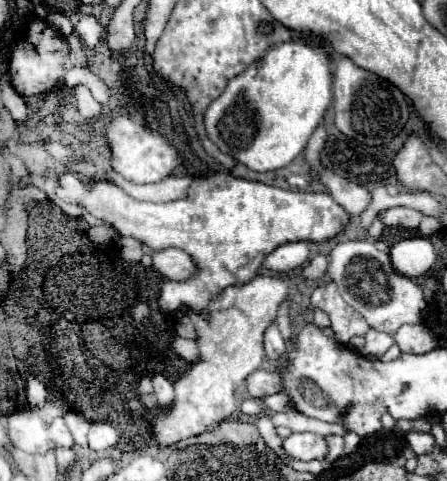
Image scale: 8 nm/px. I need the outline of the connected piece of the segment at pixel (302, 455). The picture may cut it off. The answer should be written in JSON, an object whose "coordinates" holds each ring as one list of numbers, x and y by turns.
{"coordinates":[[301,432,301,434,291,434,285,442,283,448,287,450,289,456,297,458,297,460,325,460,329,446,327,440,321,434,313,434,313,432]]}

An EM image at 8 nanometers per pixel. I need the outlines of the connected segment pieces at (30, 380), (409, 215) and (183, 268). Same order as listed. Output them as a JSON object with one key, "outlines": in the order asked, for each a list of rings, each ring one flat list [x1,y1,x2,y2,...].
{"outlines":[[[25,372,25,380,27,380,27,402,31,408,41,408,43,402,45,402,45,386,31,374,31,372]],[[389,208,381,212,385,226,403,226,403,228,417,228,423,214,413,208]],[[167,248,167,250,157,250,151,254,153,260,153,268,169,278,169,280,183,280,189,278,195,270,189,254,185,254,179,248]]]}

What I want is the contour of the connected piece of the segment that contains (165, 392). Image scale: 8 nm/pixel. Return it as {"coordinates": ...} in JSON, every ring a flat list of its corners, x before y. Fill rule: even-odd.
{"coordinates":[[157,372,155,378,153,378,153,392,157,396,159,406,171,406,171,402,173,402,173,386,167,380,167,376,163,376,161,372]]}

